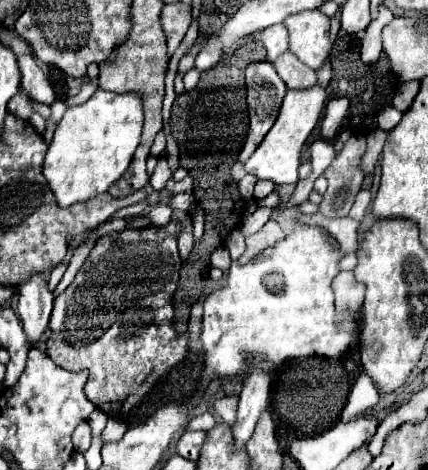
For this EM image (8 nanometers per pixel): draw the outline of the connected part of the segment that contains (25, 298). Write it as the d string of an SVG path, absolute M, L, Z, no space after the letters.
M34 274L28 282L24 282L24 286L18 286L18 294L18 316L22 320L30 346L34 346L40 340L42 332L48 328L54 296L48 290L42 274Z

